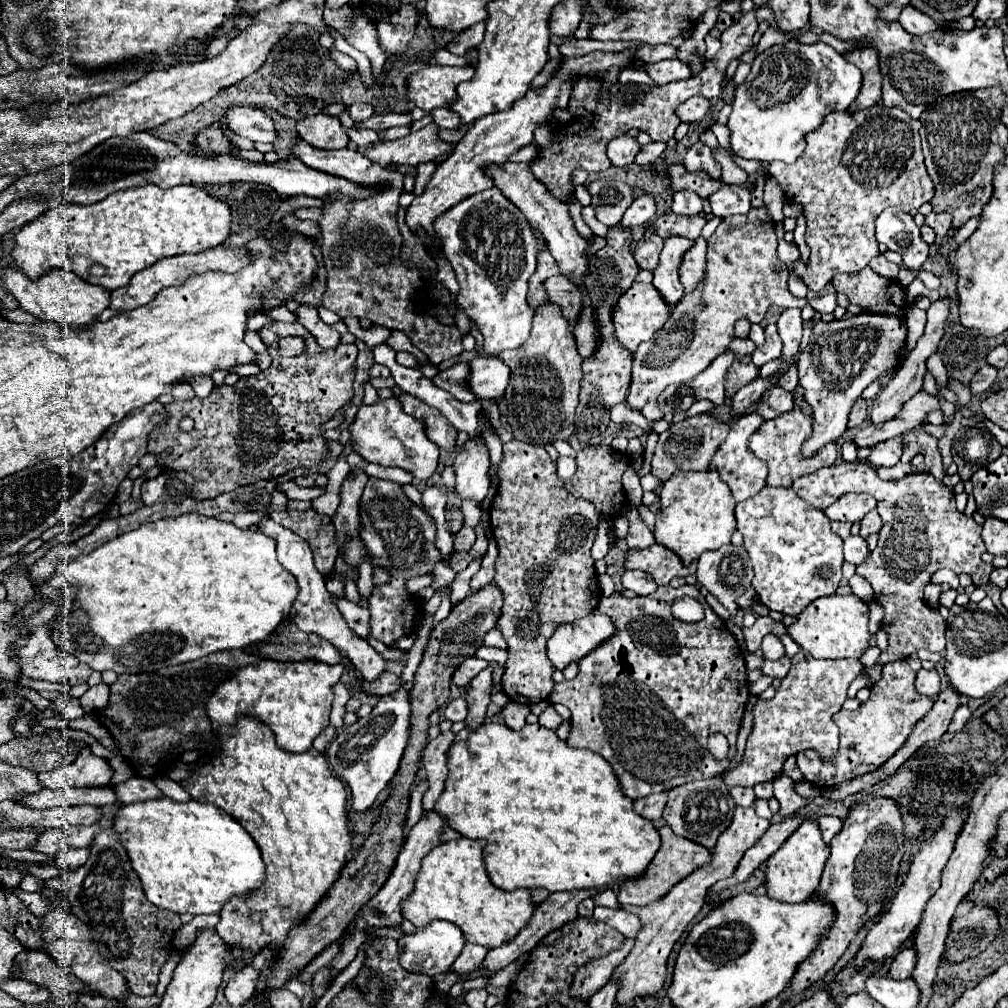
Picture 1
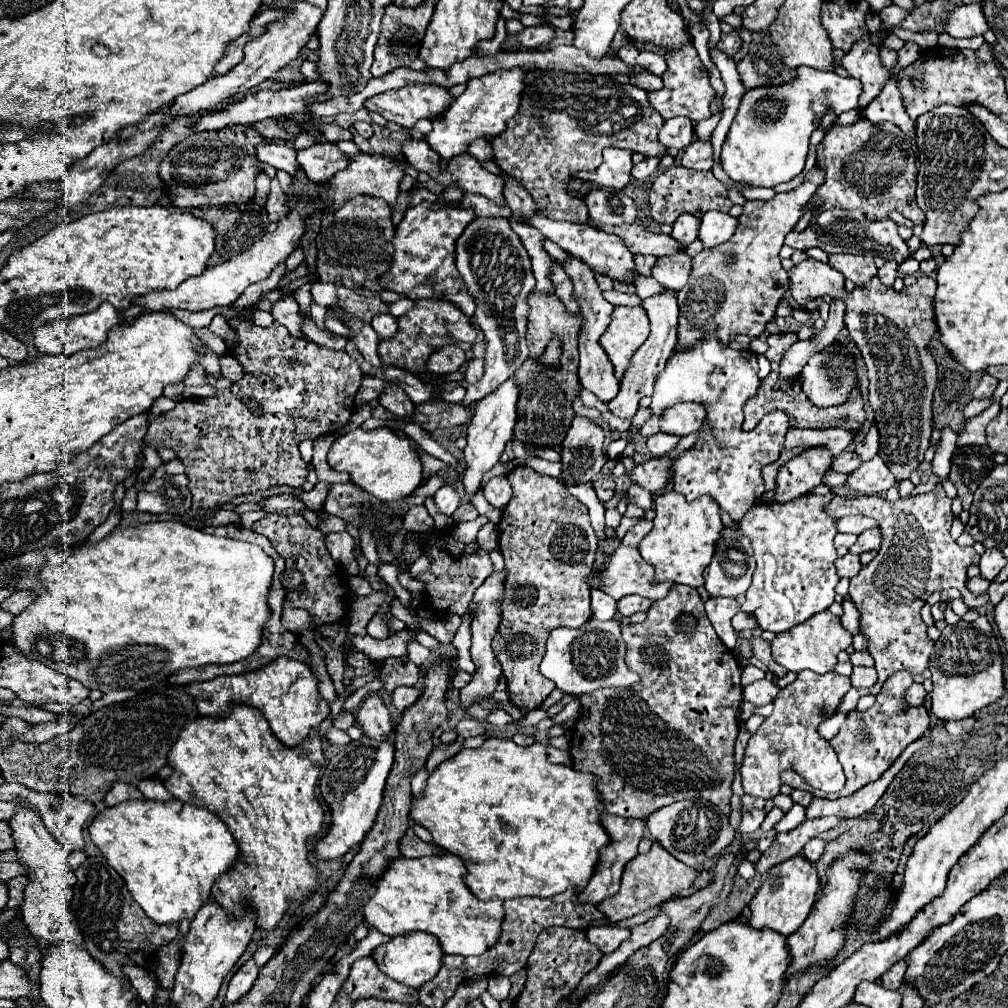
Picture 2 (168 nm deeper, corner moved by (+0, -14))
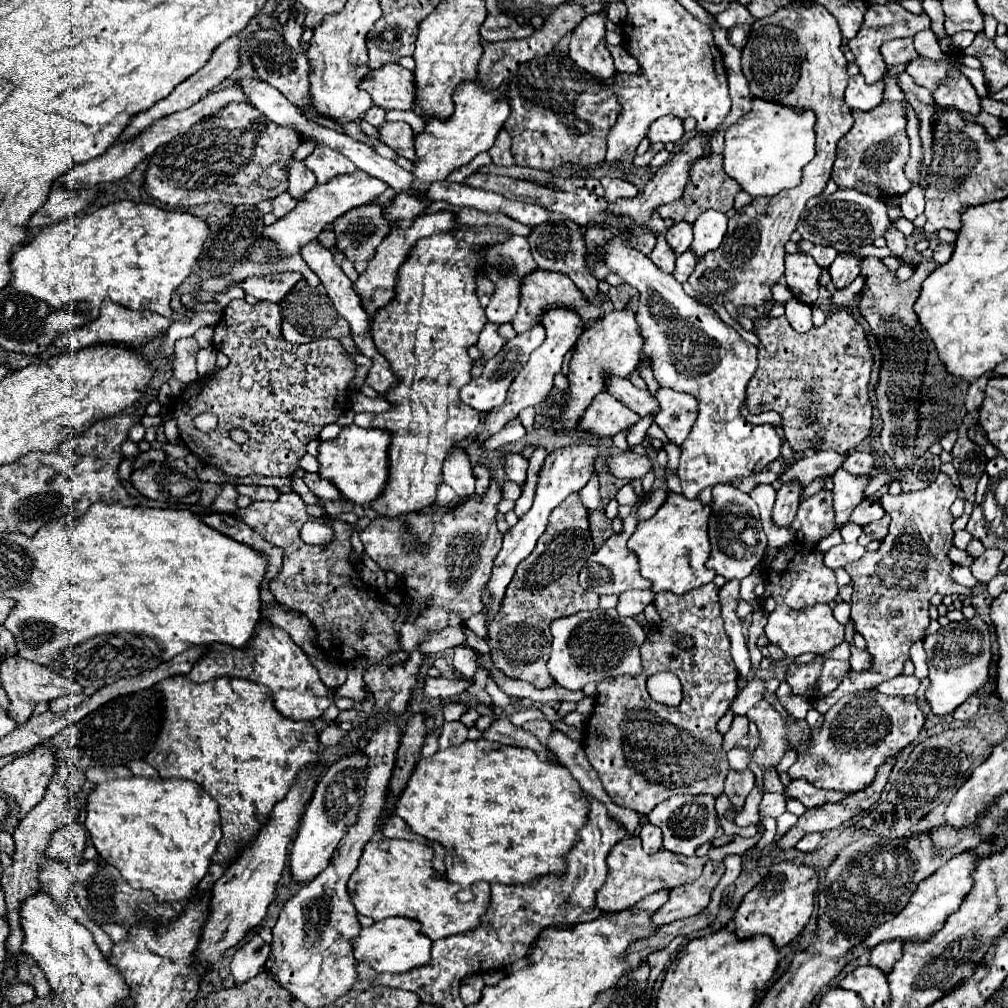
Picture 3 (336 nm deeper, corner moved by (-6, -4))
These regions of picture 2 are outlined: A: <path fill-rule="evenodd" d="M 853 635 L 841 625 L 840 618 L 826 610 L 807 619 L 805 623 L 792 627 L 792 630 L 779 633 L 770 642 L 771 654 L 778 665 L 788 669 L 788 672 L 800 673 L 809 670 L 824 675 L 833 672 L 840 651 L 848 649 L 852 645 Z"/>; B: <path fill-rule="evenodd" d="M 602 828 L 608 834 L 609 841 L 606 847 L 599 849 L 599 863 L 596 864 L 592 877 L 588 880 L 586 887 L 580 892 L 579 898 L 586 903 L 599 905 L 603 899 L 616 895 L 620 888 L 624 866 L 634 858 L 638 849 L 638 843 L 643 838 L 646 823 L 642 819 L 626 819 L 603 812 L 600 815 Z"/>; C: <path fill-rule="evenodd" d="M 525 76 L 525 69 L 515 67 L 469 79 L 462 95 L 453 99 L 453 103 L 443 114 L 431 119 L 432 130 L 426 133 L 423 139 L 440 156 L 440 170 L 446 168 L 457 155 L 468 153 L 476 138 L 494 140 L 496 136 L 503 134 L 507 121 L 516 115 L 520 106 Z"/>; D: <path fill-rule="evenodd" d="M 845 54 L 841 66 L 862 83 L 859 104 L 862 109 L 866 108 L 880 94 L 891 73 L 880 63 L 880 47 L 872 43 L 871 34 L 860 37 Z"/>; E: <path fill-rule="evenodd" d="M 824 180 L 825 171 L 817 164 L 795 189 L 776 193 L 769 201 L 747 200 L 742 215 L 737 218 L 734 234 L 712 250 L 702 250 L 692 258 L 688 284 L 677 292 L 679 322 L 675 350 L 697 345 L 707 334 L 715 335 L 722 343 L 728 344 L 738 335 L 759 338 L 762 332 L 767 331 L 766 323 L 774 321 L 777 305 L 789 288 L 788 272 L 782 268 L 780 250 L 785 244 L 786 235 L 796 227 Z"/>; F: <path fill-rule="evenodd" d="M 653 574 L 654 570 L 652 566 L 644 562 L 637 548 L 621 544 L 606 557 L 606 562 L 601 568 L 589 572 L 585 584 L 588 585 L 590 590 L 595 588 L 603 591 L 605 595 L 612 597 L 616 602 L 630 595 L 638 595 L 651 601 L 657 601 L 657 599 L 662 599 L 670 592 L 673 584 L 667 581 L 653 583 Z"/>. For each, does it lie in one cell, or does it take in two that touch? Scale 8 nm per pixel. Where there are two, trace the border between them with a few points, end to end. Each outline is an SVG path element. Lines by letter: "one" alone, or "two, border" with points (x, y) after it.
A: one
B: one
C: one
D: one
E: one
F: one

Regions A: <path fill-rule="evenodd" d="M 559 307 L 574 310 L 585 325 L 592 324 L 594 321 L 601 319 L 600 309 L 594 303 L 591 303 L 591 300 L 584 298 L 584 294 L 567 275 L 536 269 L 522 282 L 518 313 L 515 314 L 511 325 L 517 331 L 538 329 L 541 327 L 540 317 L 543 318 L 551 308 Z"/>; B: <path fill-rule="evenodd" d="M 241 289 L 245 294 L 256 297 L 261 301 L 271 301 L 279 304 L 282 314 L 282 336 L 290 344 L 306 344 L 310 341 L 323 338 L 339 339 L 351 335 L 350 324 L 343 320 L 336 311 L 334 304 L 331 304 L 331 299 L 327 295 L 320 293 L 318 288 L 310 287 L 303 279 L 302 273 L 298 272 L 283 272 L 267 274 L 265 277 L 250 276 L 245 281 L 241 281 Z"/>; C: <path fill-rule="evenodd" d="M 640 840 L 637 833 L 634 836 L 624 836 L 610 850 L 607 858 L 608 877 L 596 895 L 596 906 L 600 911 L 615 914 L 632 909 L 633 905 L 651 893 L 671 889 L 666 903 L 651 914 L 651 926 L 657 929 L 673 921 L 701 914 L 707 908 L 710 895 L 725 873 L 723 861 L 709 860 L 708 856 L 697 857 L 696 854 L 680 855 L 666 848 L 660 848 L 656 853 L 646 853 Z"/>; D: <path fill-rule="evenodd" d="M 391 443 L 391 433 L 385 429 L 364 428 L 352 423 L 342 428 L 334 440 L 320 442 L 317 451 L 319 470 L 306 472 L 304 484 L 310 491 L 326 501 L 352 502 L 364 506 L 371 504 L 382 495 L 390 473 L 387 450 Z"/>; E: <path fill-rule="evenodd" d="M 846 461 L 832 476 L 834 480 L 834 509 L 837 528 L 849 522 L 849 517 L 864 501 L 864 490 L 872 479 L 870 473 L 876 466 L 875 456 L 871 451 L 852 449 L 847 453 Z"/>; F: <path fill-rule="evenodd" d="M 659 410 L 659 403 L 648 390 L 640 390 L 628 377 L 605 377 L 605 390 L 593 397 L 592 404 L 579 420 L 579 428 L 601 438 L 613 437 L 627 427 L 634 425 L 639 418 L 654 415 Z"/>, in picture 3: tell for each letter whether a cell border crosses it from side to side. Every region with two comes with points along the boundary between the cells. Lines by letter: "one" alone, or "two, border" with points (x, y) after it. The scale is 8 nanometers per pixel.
A: one
B: two, border (302, 277), (289, 291), (278, 303)
C: two, border (708, 859), (703, 864), (703, 869), (699, 876), (689, 882), (675, 886), (671, 890)
D: two, border (316, 472), (326, 478), (337, 489), (338, 493), (347, 500)
E: two, border (840, 466), (854, 475), (869, 473)
F: two, border (604, 392), (607, 392), (631, 408), (639, 417)

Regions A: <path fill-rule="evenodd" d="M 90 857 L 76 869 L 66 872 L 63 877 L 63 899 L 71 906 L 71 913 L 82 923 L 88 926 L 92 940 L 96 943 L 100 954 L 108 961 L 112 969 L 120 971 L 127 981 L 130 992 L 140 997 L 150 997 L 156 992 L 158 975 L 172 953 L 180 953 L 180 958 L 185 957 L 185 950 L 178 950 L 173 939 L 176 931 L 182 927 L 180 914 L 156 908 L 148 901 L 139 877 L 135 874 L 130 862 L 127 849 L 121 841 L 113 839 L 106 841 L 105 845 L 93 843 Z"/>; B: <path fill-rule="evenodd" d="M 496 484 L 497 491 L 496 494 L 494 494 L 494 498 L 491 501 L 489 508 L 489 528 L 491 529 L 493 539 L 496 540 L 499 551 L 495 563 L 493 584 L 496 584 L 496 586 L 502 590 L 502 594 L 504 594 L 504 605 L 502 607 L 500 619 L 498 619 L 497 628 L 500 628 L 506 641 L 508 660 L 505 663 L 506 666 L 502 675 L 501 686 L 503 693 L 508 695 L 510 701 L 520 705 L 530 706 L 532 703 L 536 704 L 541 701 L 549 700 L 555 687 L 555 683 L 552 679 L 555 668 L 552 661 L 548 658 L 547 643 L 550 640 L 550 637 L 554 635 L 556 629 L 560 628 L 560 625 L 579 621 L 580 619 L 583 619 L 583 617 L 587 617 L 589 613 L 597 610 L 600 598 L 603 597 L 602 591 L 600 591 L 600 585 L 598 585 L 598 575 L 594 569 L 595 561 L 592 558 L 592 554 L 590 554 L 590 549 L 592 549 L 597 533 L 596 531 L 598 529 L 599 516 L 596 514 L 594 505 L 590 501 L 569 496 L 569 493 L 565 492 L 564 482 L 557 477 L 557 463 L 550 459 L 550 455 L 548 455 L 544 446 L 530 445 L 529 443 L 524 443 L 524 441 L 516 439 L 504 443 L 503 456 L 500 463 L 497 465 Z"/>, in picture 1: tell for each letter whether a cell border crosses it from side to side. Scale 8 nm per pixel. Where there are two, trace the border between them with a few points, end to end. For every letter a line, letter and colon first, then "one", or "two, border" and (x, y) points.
A: one
B: one

